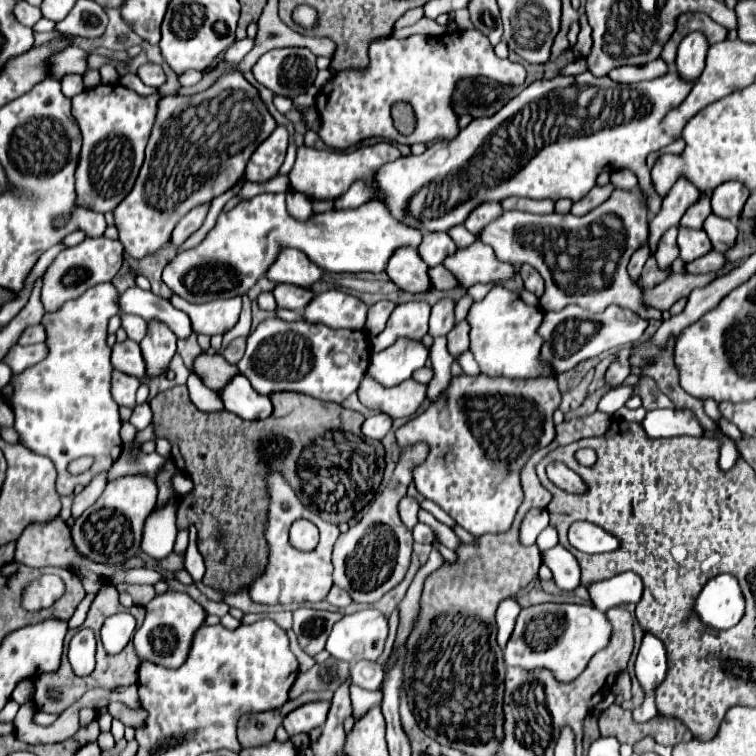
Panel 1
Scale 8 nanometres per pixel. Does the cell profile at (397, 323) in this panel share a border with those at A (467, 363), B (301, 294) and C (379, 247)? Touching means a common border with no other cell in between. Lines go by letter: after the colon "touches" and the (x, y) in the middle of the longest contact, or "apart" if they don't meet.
A: apart
B: apart
C: apart

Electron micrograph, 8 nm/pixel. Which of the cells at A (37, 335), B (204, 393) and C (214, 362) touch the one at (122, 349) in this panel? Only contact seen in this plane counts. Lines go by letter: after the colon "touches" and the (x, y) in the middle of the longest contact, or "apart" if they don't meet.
A: apart
B: apart
C: apart

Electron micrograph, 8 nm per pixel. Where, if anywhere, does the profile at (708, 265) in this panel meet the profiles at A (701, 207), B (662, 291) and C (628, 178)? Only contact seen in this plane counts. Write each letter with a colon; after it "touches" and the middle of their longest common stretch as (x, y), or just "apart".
A: apart
B: touches (708, 272)
C: apart

